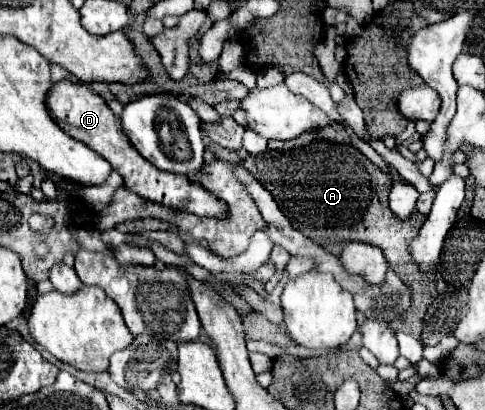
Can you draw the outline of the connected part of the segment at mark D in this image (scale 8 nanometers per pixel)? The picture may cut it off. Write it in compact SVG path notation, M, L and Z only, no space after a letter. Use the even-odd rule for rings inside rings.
M78 81L56 83L50 89L50 113L70 137L76 137L100 157L104 157L112 165L112 169L122 175L124 187L128 187L132 193L142 195L148 201L158 201L158 205L166 205L168 209L186 209L188 213L198 213L198 217L222 217L222 213L226 213L226 207L222 205L222 201L218 201L218 197L206 193L200 185L194 185L194 181L186 181L186 175L160 171L158 167L142 159L134 145L126 141L126 133L122 133L118 115L114 115L106 101L100 95L92 93L88 85Z

